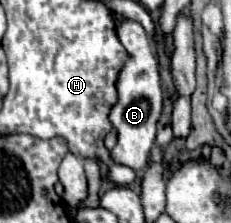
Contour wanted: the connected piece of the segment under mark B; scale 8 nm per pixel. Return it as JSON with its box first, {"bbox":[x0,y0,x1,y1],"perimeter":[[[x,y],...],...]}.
{"bbox":[108,19,162,172],"perimeter":[[[125,19],[118,28],[118,36],[120,42],[124,44],[124,50],[128,52],[128,64],[124,64],[124,68],[120,70],[120,76],[116,80],[118,102],[112,106],[112,112],[108,114],[118,134],[118,142],[111,150],[111,157],[114,162],[124,164],[134,172],[140,172],[148,164],[148,154],[154,146],[154,136],[156,136],[156,124],[162,112],[158,60],[144,28],[138,22]]]}

